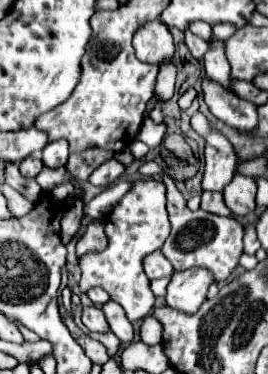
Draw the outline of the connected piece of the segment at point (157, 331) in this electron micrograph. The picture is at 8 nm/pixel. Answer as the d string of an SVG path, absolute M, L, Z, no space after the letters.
M154 316L144 318L142 330L140 330L140 340L146 344L158 344L162 338L162 326Z

